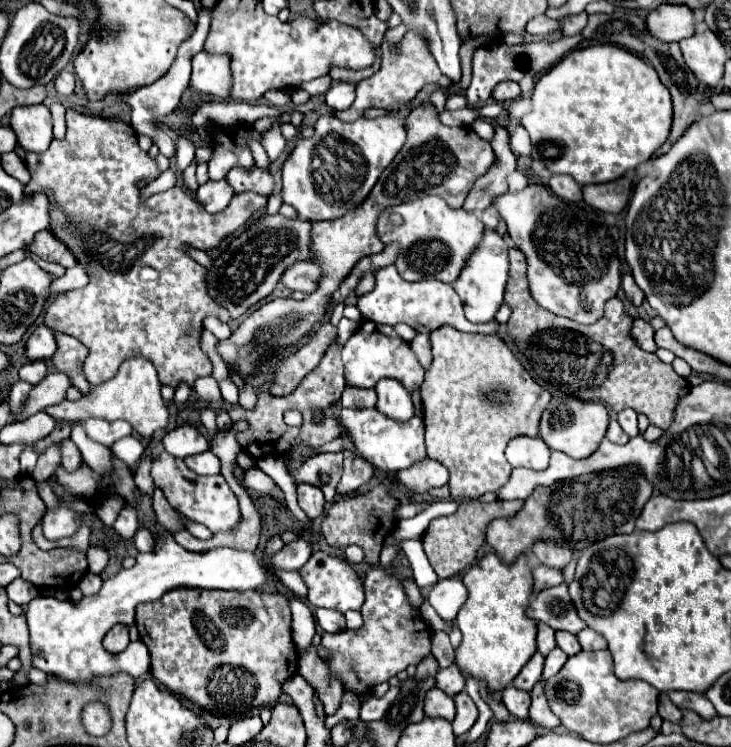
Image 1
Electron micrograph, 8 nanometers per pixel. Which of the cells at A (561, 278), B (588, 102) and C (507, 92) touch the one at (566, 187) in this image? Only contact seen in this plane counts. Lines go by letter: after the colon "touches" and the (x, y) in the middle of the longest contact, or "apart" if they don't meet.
A: touches (562, 198)
B: touches (570, 177)
C: apart

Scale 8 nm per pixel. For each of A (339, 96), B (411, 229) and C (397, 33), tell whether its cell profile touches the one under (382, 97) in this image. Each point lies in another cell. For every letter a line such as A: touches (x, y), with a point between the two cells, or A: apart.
A: touches (351, 103)
B: apart
C: touches (389, 45)

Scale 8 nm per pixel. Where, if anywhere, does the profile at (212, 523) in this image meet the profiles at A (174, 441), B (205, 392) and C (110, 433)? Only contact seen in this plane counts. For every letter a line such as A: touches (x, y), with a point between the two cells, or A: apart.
A: touches (173, 455)
B: apart
C: apart

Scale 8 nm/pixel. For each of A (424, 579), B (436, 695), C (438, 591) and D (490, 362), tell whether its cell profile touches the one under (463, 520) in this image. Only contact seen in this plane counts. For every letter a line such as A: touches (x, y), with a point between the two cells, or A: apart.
A: touches (428, 559)
B: apart
C: touches (448, 577)
D: touches (468, 498)

